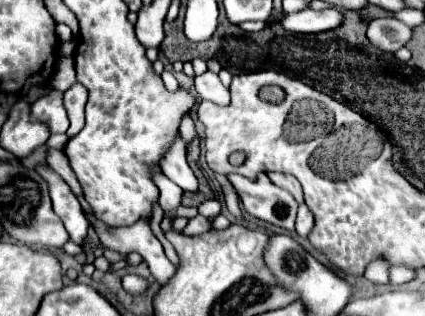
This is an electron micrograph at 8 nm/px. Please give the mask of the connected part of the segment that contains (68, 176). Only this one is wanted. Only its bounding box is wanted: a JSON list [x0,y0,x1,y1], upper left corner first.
[46,150,82,196]

